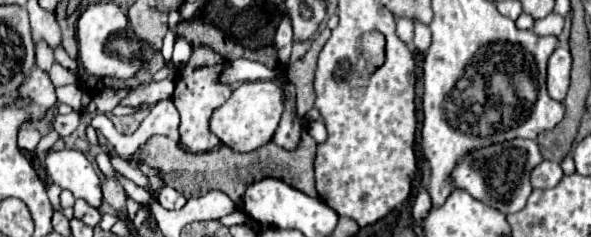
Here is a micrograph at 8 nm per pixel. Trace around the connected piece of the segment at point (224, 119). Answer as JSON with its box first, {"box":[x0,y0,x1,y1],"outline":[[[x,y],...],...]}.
{"box":[210,80,283,152],"outline":[[[270,80],[244,82],[232,96],[214,110],[210,118],[210,132],[216,134],[222,144],[236,152],[250,152],[269,142],[276,131],[283,112],[282,91]]]}

